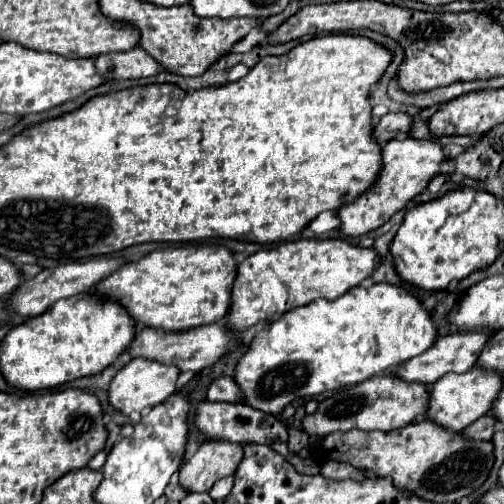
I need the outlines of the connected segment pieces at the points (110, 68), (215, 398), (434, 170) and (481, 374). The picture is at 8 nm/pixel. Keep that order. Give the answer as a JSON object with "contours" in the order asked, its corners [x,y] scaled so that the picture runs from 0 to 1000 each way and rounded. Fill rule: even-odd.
{"contours":[[[[264,95],[256,103],[232,103],[232,107],[200,107],[188,115],[192,147],[204,155],[284,155],[304,151],[319,143],[319,127],[312,127],[288,99]]],[[[435,746],[435,754],[423,754],[415,762],[411,794],[415,798],[474,798],[478,786],[454,746]]],[[[780,274],[756,294],[756,337],[744,361],[712,385],[700,401],[681,405],[669,417],[677,437],[673,460],[685,468],[716,468],[760,448],[784,421],[804,413],[804,405],[843,377],[847,361],[871,345],[875,325],[883,321],[879,298],[863,282],[823,278],[823,274]]],[[[935,730],[923,742],[883,742],[851,770],[851,802],[843,829],[871,841],[891,857],[911,857],[938,833],[954,829],[974,813],[974,802],[994,774],[994,750],[982,738],[966,738],[954,730]]]]}

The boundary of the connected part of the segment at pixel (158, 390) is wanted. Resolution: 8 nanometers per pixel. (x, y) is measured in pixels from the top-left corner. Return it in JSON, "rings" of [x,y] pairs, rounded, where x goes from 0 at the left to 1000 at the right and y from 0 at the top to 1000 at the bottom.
{"rings":[[[260,714],[248,722],[220,754],[216,762],[216,802],[240,817],[244,825],[256,825],[260,817],[292,817],[308,802],[319,802],[331,786],[347,778],[347,758],[351,758],[351,730],[327,726],[327,722],[304,722],[300,714]]]}

